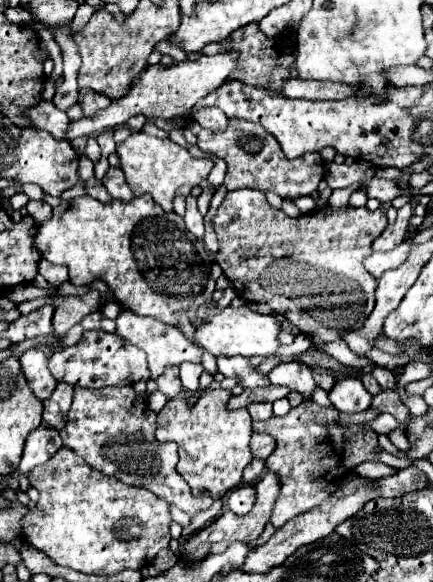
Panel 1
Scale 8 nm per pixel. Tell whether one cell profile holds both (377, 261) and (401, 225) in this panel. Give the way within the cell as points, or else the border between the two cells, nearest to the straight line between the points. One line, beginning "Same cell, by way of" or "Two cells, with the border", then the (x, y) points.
Two cells, with the border (373, 251), (390, 251), (396, 248), (396, 246), (399, 246), (403, 241), (408, 240)

